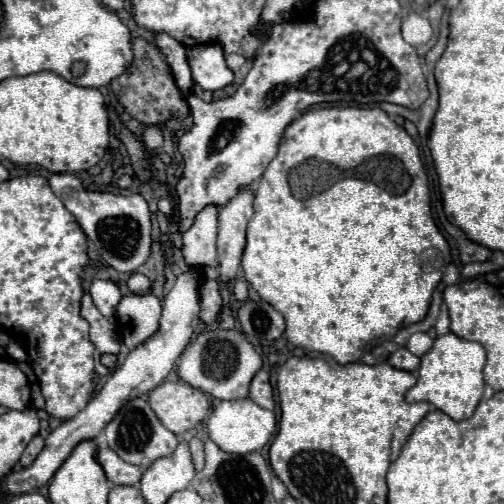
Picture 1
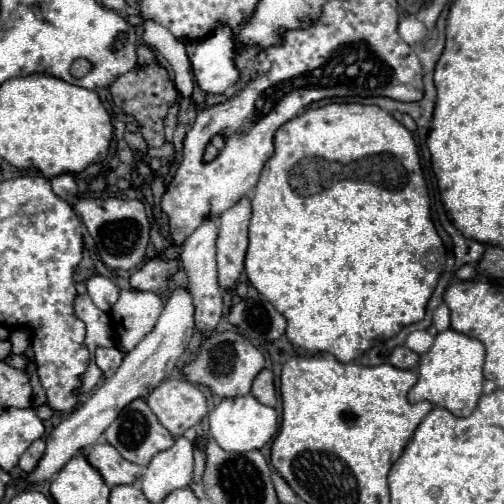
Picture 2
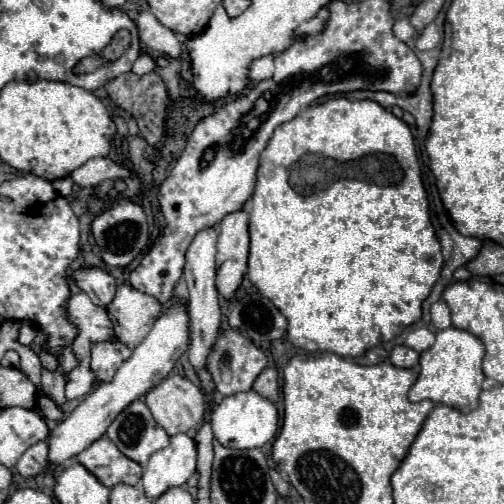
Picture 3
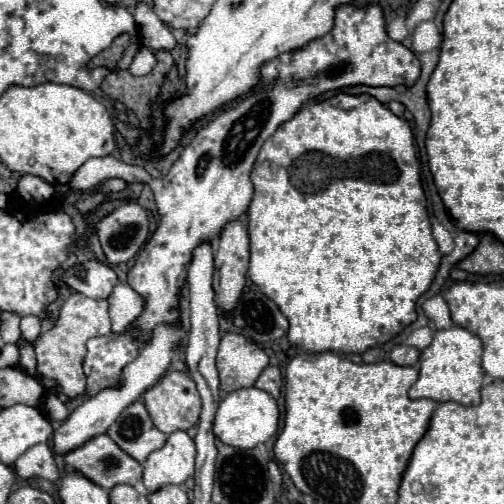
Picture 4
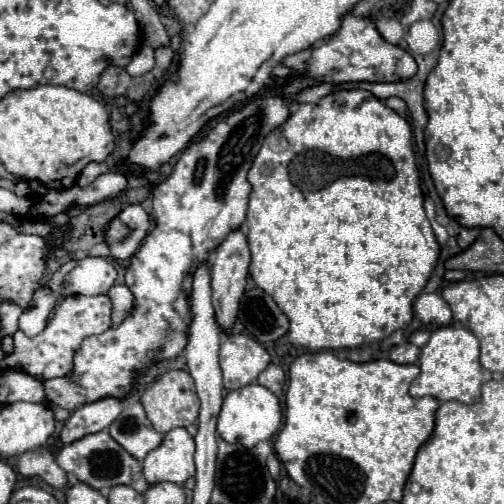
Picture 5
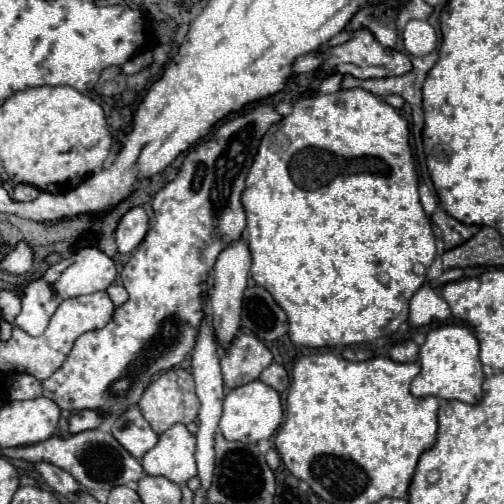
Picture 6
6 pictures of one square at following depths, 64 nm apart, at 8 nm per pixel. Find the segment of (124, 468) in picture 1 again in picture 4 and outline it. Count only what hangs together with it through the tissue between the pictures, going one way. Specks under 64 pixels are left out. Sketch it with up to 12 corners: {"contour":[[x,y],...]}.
{"contour":[[100,434],[64,456],[110,490],[134,486],[142,466],[108,436]]}

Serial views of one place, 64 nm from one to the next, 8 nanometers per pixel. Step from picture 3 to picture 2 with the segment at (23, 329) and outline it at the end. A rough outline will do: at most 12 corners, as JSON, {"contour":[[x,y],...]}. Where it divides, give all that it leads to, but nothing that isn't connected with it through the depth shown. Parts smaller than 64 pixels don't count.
{"contour":[[24,330],[10,334],[12,354],[26,354],[30,338]]}

